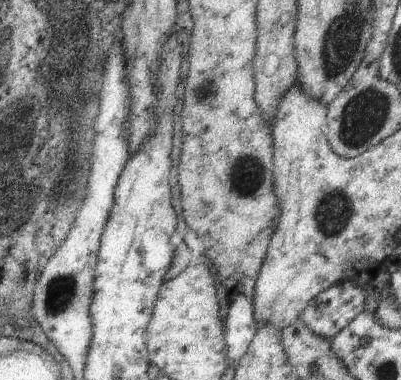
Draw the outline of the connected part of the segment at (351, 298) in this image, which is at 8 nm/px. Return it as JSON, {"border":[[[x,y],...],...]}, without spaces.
{"border":[[[353,281],[336,283],[328,290],[321,292],[305,310],[302,316],[304,324],[314,334],[321,337],[333,339],[338,336],[347,326],[350,326],[362,312],[365,311],[365,290]]]}

